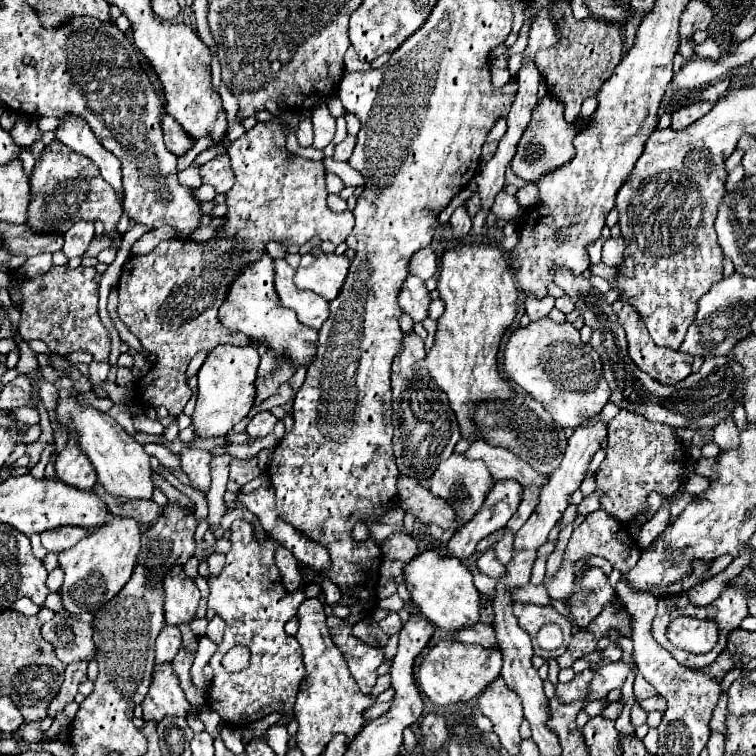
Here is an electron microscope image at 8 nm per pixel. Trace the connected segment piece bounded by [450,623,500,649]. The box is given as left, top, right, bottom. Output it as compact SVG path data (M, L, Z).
M476 623L476 627L472 627L472 629L460 629L456 633L450 633L450 637L456 641L462 641L462 643L474 643L474 645L480 645L486 649L488 647L500 649L494 627L486 625L486 623Z

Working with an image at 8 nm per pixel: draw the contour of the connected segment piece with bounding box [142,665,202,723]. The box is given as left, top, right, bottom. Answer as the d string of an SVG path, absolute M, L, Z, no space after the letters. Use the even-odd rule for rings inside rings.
M164 665L164 669L154 671L152 689L142 703L144 721L160 723L164 717L186 717L188 713L200 715L202 707L190 705L184 697L176 675L172 673L172 665Z

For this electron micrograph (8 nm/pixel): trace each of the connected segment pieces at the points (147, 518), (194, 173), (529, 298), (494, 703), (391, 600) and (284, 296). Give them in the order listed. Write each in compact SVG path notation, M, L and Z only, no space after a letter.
M96 483L94 489L96 489L96 493L100 493L100 497L104 497L112 515L136 519L136 523L140 527L154 525L158 521L158 517L162 517L162 513L164 513L164 509L160 505L156 505L154 501L128 501L128 505L116 505L116 501L112 501L112 497L108 497L108 493L104 493L104 489L100 489L100 483Z
M190 165L188 169L184 169L182 173L178 173L178 181L180 181L180 185L184 185L184 187L190 187L190 189L196 189L196 187L200 187L202 185L202 181L200 181L200 167L196 167L196 165Z
M526 295L526 301L524 301L524 309L526 309L526 315L530 317L530 321L538 321L542 317L546 317L554 307L554 297L546 295L542 299L534 297L534 295Z
M496 679L480 697L478 697L480 711L492 721L494 733L500 737L502 747L510 755L520 753L520 723L522 717L522 705L520 697L512 693L502 679Z
M394 593L394 595L388 597L388 599L380 599L380 601L378 601L378 607L388 609L388 611L400 611L402 605L404 605L404 601L398 597L398 593Z
M276 259L276 291L284 307L294 309L298 315L298 321L306 327L318 329L328 319L328 301L316 293L308 293L302 289L296 289L294 285L294 269L284 261Z

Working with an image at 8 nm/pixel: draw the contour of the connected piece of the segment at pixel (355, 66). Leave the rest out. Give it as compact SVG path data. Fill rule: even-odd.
M348 49L346 55L344 55L344 67L346 67L346 71L368 71L370 69L370 63L358 61L356 51L354 49Z

